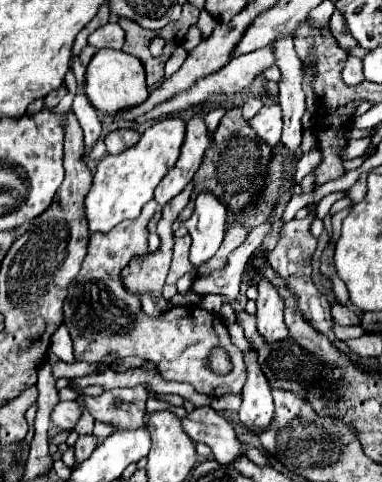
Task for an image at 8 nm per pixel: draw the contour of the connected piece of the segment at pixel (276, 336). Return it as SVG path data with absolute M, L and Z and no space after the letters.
M261 281L257 297L257 331L269 343L281 343L287 339L287 327L283 321L283 299L277 295L269 281Z

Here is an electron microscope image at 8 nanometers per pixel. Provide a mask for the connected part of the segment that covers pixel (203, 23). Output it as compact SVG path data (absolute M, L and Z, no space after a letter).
M202 9L200 11L197 27L201 29L203 39L207 39L207 37L213 33L213 27L217 27L217 21L211 21L211 19L209 19L209 13L207 13L205 9Z

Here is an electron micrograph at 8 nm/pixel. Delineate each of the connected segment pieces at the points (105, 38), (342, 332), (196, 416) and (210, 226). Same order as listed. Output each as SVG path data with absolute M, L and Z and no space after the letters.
M107 23L89 35L89 45L97 49L103 49L103 47L121 49L123 41L125 41L125 31L117 23Z
M333 323L333 331L335 331L335 337L337 337L337 339L341 339L341 341L355 339L355 337L361 337L361 335L363 335L361 325L355 325L355 327L343 327L343 325Z
M197 407L183 417L183 431L197 443L205 443L221 465L245 457L245 445L239 443L233 425L211 407Z
M203 193L195 201L193 217L185 221L189 235L193 239L189 261L193 267L201 267L207 263L223 243L227 223L225 205L215 199L211 193Z

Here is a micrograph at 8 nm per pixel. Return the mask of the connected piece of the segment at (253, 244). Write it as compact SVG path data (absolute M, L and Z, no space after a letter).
M263 223L263 225L255 227L247 235L247 241L229 255L227 265L223 269L211 271L209 275L203 275L203 277L197 277L189 291L197 293L201 297L207 295L207 291L211 291L215 295L227 297L227 301L235 301L239 295L239 287L241 287L241 275L243 275L251 255L257 251L257 247L261 247L269 227L271 227L271 223Z

